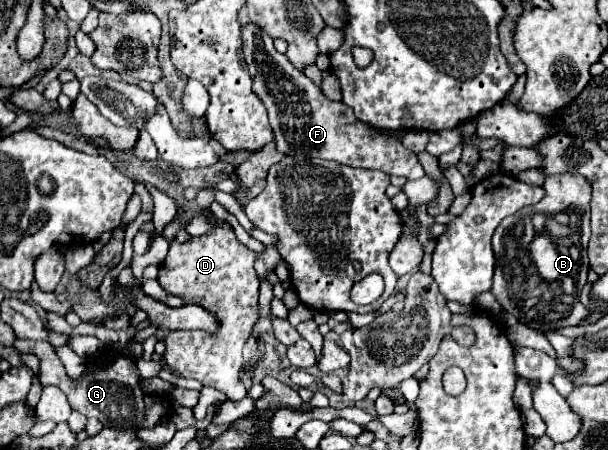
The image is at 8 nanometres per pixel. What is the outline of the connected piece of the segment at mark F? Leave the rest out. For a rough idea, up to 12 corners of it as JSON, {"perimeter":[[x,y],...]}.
{"perimeter":[[242,26],[280,152],[424,176],[396,136],[328,100],[260,26]]}

